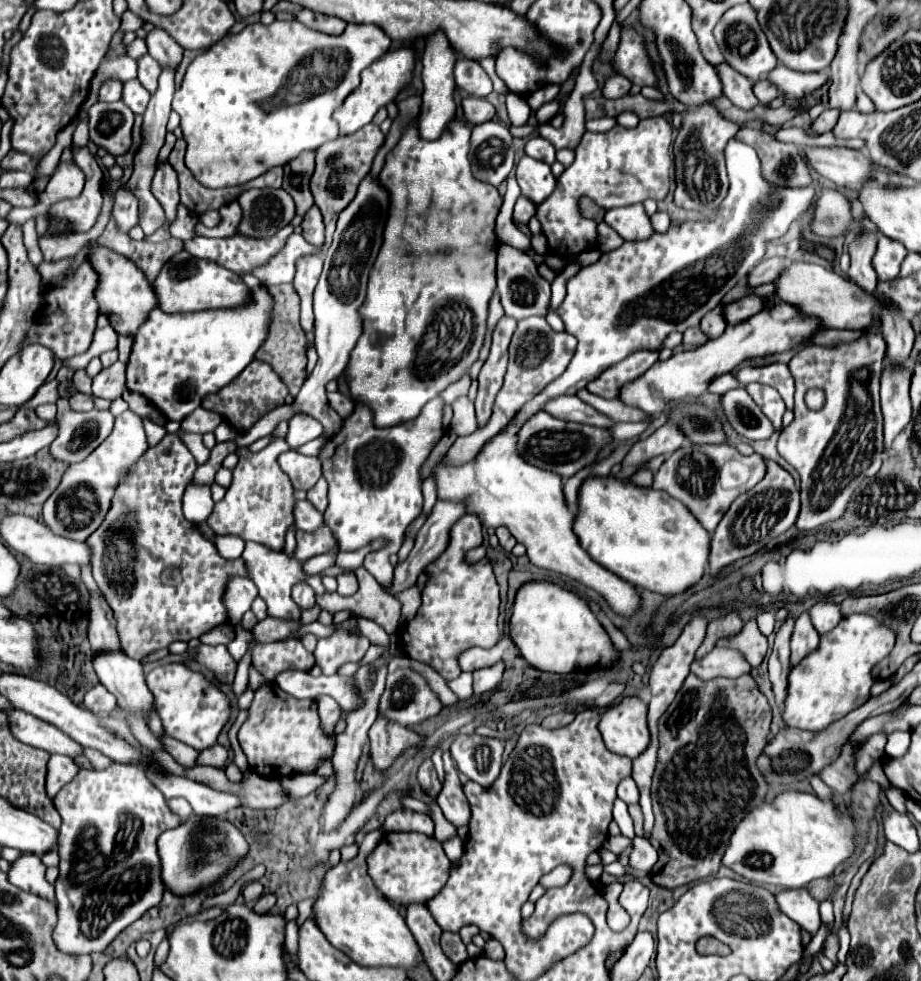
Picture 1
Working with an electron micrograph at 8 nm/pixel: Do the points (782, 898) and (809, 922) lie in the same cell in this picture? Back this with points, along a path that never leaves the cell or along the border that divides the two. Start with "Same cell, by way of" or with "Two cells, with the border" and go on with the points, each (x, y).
Same cell, by way of (794, 913)

